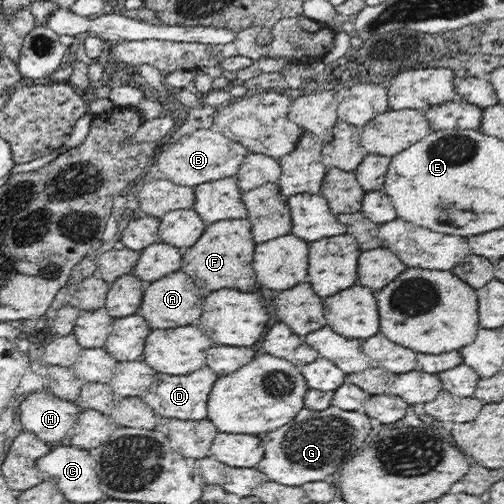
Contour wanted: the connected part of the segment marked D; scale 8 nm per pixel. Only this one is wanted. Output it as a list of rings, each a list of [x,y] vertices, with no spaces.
[[[206,366],[182,376],[157,373],[151,388],[140,397],[154,408],[160,418],[196,421],[206,419],[208,396],[216,382],[216,376],[217,374]]]

